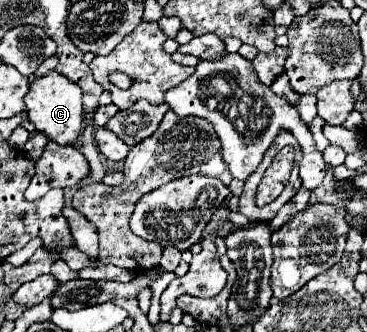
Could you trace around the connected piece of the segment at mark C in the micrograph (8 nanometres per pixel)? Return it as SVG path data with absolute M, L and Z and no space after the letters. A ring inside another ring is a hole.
M55 70L49 72L43 78L35 78L31 82L31 90L25 96L27 116L35 124L37 132L43 132L51 142L55 144L75 144L83 130L83 102L81 102L83 90L67 80L65 76L57 74Z

